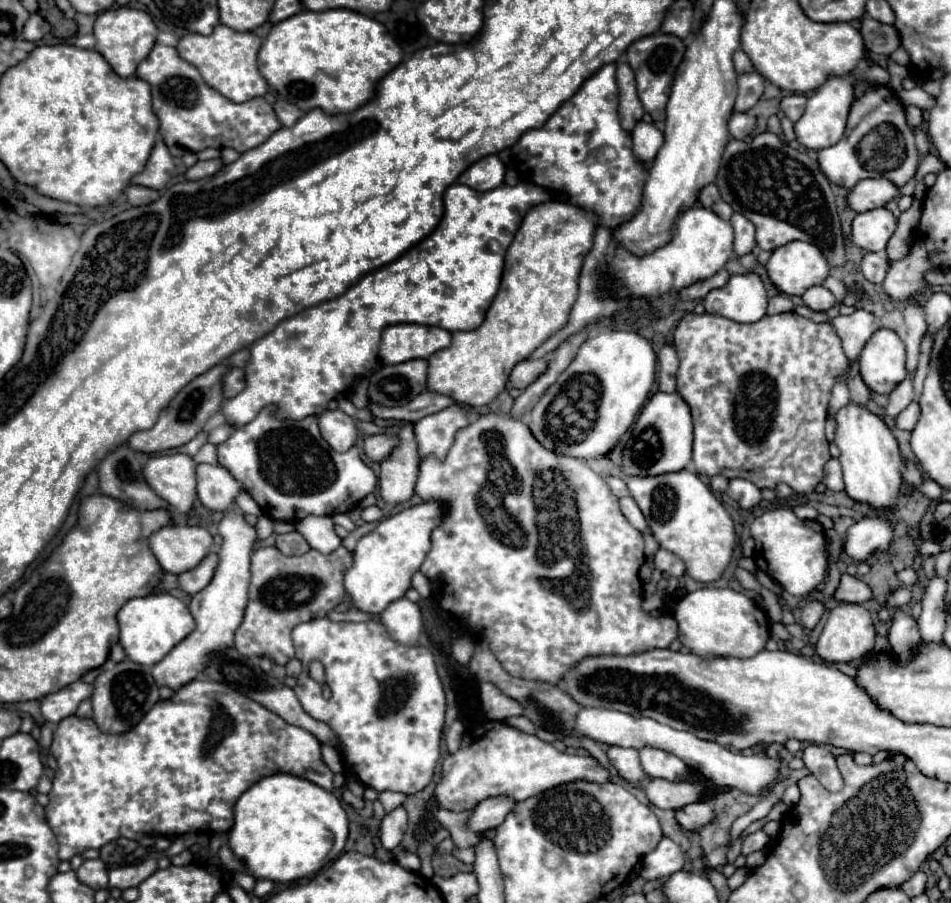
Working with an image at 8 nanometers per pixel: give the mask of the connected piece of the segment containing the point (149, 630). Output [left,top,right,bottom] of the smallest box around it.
[118,594,194,666]

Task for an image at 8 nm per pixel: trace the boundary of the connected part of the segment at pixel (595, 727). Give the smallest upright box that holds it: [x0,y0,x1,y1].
[576,708,778,794]

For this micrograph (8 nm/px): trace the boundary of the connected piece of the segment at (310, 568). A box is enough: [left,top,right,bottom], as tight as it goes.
[234,546,352,664]

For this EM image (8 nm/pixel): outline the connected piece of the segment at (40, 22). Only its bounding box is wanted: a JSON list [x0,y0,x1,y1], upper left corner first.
[24,14,50,42]

